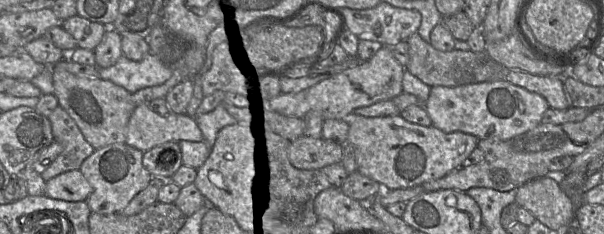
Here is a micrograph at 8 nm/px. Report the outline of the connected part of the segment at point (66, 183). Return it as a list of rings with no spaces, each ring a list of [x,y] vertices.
[[[64,172],[46,182],[45,195],[67,202],[86,201],[92,193],[92,186],[80,172]]]

